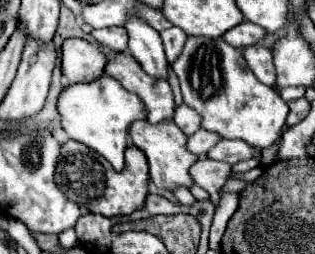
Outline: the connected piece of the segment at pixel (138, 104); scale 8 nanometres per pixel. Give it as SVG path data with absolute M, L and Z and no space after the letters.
M103 74L93 82L67 86L59 94L57 110L61 116L61 126L69 134L69 138L89 146L91 150L107 158L117 172L123 170L123 152L127 148L127 128L133 120L145 118L143 102L135 94L123 90L123 86L115 82L115 78Z

